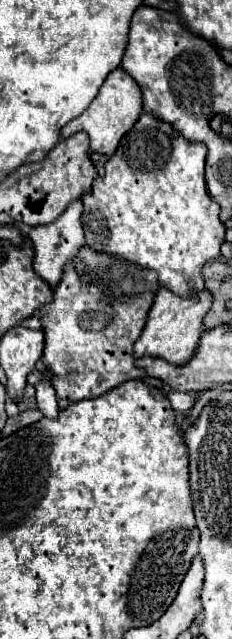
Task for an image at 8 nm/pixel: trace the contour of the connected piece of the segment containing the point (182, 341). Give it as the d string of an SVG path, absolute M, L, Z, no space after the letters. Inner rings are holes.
M161 288L153 302L153 308L149 310L149 320L143 328L143 334L135 342L135 356L141 358L149 354L149 356L165 358L171 364L185 364L197 348L197 342L203 332L203 318L209 312L211 302L213 302L213 296L209 290L201 290L195 296L183 298L173 294L171 290Z

